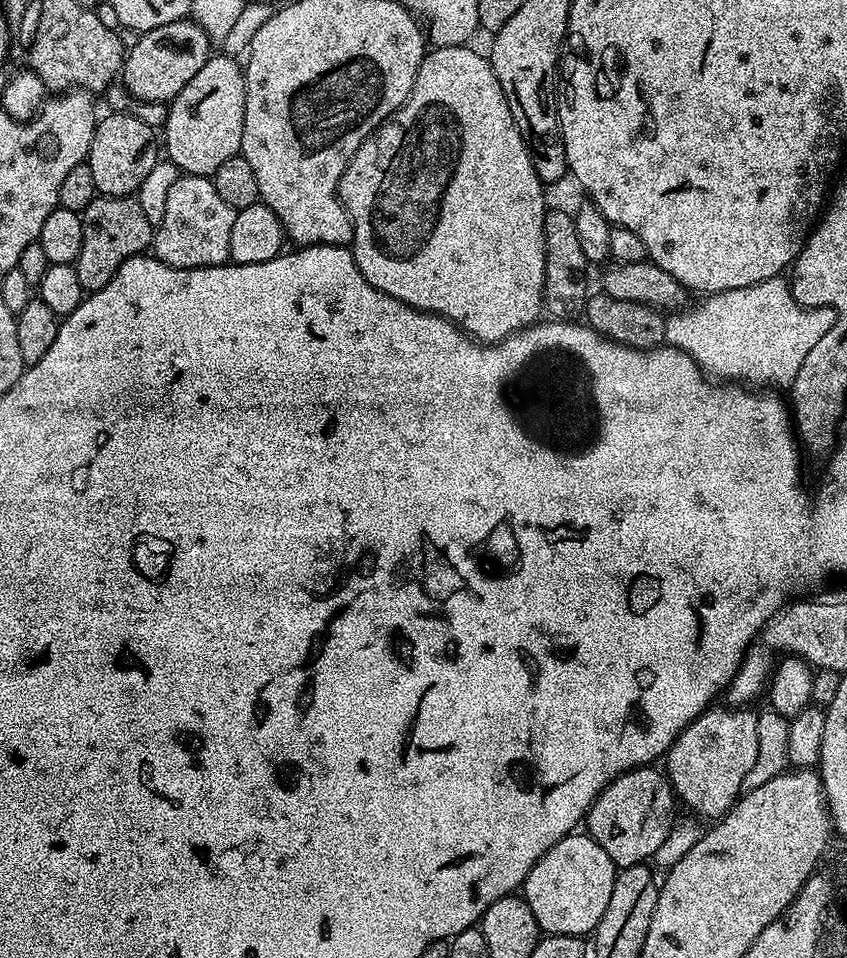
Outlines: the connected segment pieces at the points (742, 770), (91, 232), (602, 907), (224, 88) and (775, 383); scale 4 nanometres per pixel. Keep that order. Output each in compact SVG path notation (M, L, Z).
M744 706L716 707L708 707L701 716L694 718L694 722L687 724L682 730L682 734L678 734L678 738L669 746L666 753L666 761L668 760L666 775L669 784L672 785L673 793L678 797L679 803L681 800L690 811L697 812L697 814L692 813L697 817L726 816L741 795L746 774L750 774L758 756L757 713L748 712L752 710Z
M97 195L82 215L82 250L74 267L85 293L97 292L118 274L122 262L147 253L153 247L154 225L146 222L142 206L132 196Z
M573 834L562 838L530 870L530 874L522 885L522 898L530 906L530 914L538 922L541 933L550 936L578 936L581 938L595 933L602 914L606 914L606 906L610 906L610 893L614 890L616 863L594 842L594 838L587 834Z
M223 54L209 55L208 61L182 86L182 90L167 105L168 117L162 127L162 148L167 159L179 166L181 173L189 176L206 176L211 178L230 158L240 155L242 146L242 122L246 114L246 82L244 69L239 59Z
M783 275L766 278L757 284L735 288L729 292L714 292L705 295L701 300L704 300L701 304L693 303L687 310L675 311L665 319L664 344L677 348L679 352L688 353L701 372L717 381L740 382L740 379L744 379L745 385L769 384L772 387L769 389L772 390L787 389L794 382L798 366L802 366L806 354L814 350L818 335L816 320L826 316L825 309L802 307L792 297L789 281Z

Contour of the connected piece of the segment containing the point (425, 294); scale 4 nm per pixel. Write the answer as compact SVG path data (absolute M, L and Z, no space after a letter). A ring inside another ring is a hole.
M472 46L433 47L425 55L418 70L418 78L404 105L364 139L340 179L340 200L352 219L350 251L366 282L370 282L370 286L374 286L379 292L390 294L390 298L398 298L411 308L417 308L419 312L432 312L436 316L446 317L481 344L499 344L507 336L523 332L537 323L545 311L544 285L548 274L548 253L544 242L544 191L546 185L534 170L528 145L524 143L522 134L510 114L510 106L506 102L489 57L479 56Z

